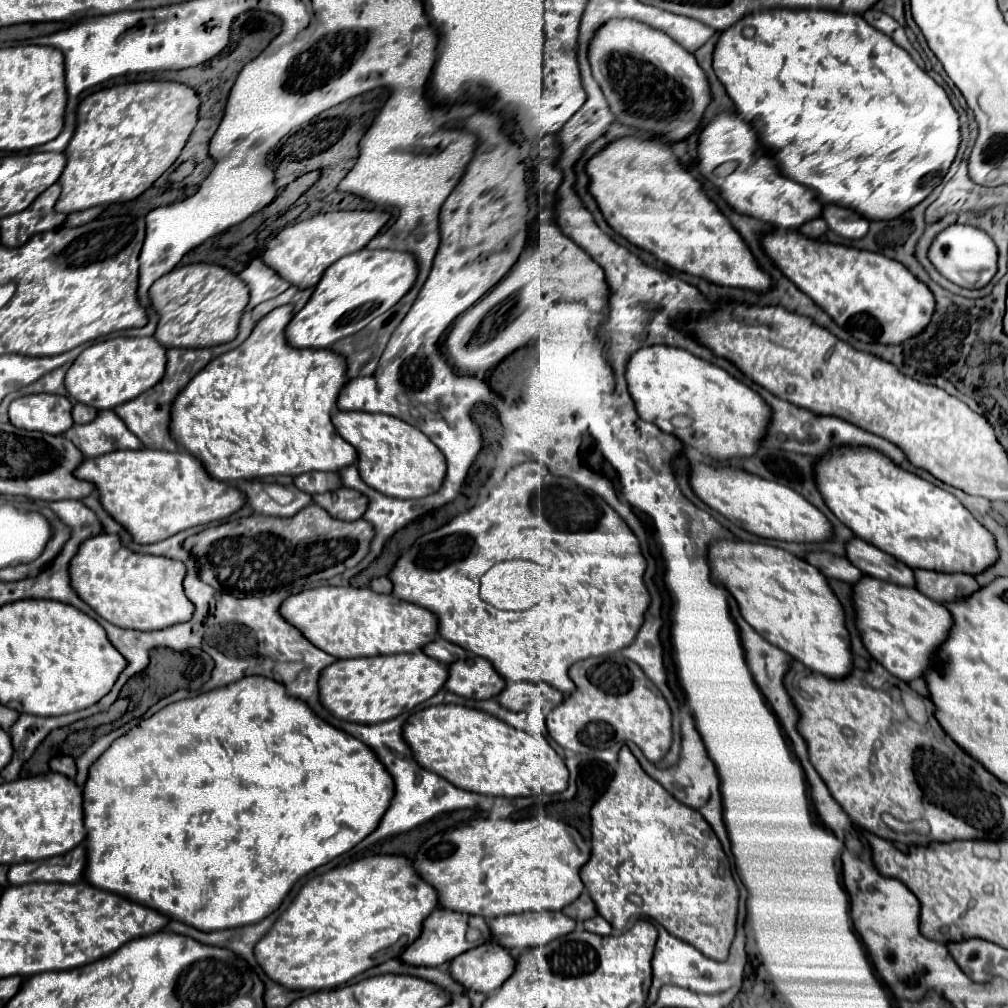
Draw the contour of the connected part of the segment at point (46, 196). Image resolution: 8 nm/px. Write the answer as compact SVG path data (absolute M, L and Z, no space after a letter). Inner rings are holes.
M54 183L40 197L36 197L36 201L28 209L24 209L24 211L20 211L16 215L4 217L4 219L8 219L8 223L10 223L10 219L16 223L16 221L22 221L22 217L24 217L24 221L28 225L26 235L22 239L18 239L16 247L24 245L32 231L36 231L36 233L38 231L50 231L50 229L56 229L60 225L60 219L56 219L56 211L54 211L54 205L56 205L58 197L60 197L60 183Z

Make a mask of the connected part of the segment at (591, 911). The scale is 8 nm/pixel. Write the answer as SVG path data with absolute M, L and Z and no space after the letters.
M584 891L572 905L568 905L568 907L564 907L562 909L568 917L572 917L574 921L578 921L578 923L582 923L582 921L586 921L586 919L592 919L592 917L596 917L598 915L598 911L596 911L596 905L594 905L594 901L590 899L590 895Z

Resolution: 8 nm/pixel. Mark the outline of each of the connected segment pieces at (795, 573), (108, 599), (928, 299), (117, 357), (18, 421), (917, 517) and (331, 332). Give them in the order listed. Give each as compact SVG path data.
M716 541L710 545L708 561L712 561L712 577L726 585L726 589L738 601L742 617L772 645L780 647L796 661L804 663L808 669L832 677L844 679L852 673L854 661L850 651L850 631L846 627L846 611L838 597L834 595L828 577L822 575L814 565L808 561L762 543L746 543L746 541Z
M96 535L86 539L70 563L70 579L76 593L106 621L122 629L154 631L190 621L194 603L188 601L182 581L186 565L160 555L134 553L122 545L118 535Z
M798 231L768 233L764 251L802 293L858 341L900 345L920 335L932 319L932 291L894 259L852 247L818 243Z
M114 337L84 349L66 373L68 393L90 407L114 409L154 387L166 369L166 349L154 337Z
M24 395L14 399L8 407L10 423L18 429L32 429L44 433L66 433L72 421L72 403L62 395Z
M832 449L816 465L816 483L842 523L912 569L978 575L1000 557L994 535L952 493L900 469L872 449Z
M366 247L350 253L324 271L310 301L288 323L286 339L298 349L326 349L334 341L364 329L372 319L394 307L412 289L416 277L418 265L410 253L390 249L372 251Z

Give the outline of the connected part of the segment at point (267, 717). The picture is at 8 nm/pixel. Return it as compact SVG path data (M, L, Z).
M260 675L242 677L240 681L226 687L170 703L152 717L142 719L140 725L118 737L112 747L90 767L88 781L84 785L84 815L88 825L88 881L98 889L140 901L142 905L172 919L184 921L196 929L220 931L252 925L276 911L300 877L350 851L364 837L368 837L380 825L380 819L390 807L392 797L394 779L366 743L320 719L306 705L306 701L286 695L286 687L282 683Z

